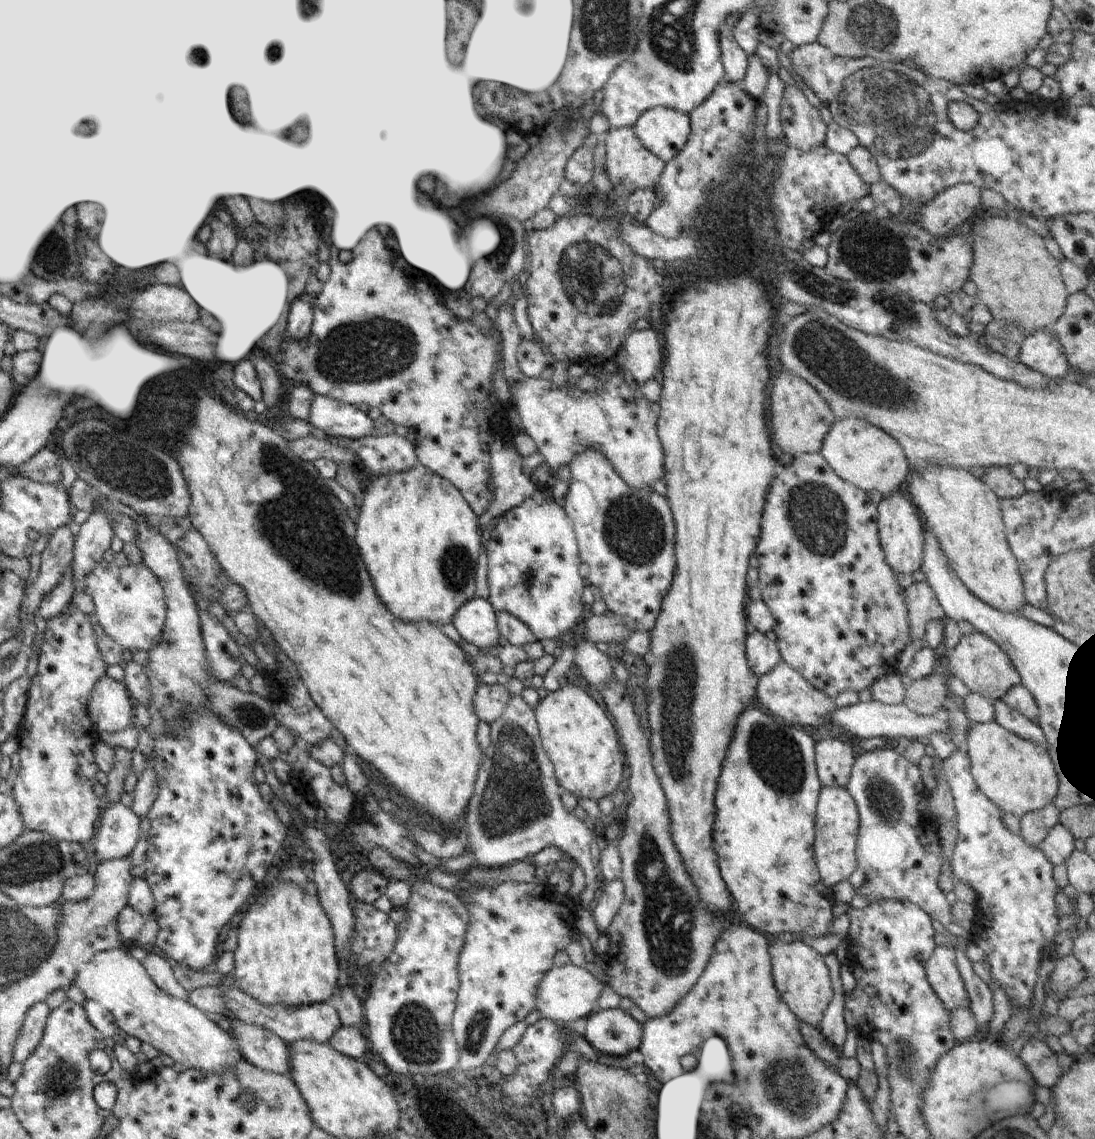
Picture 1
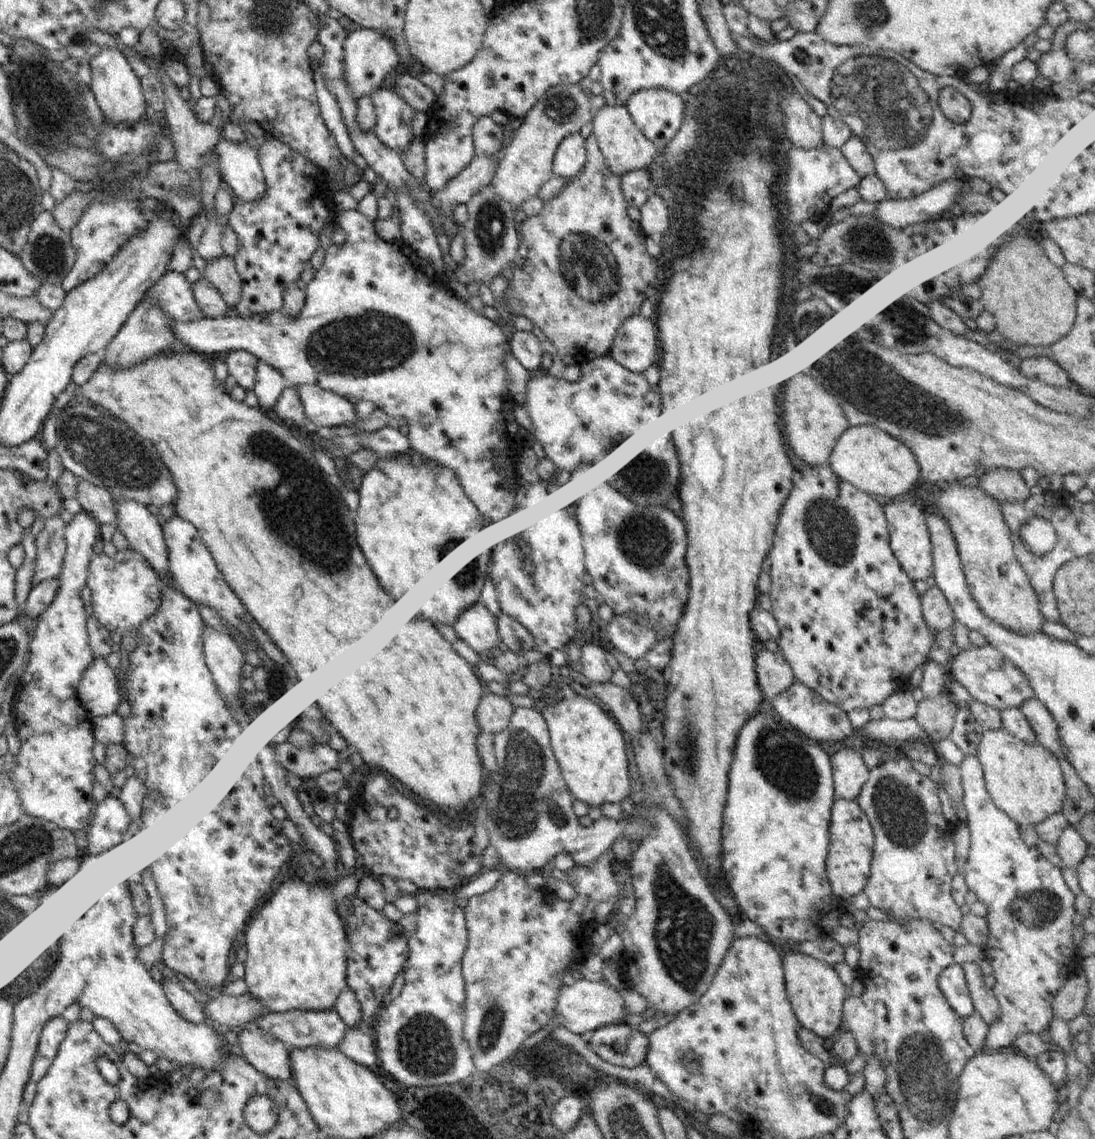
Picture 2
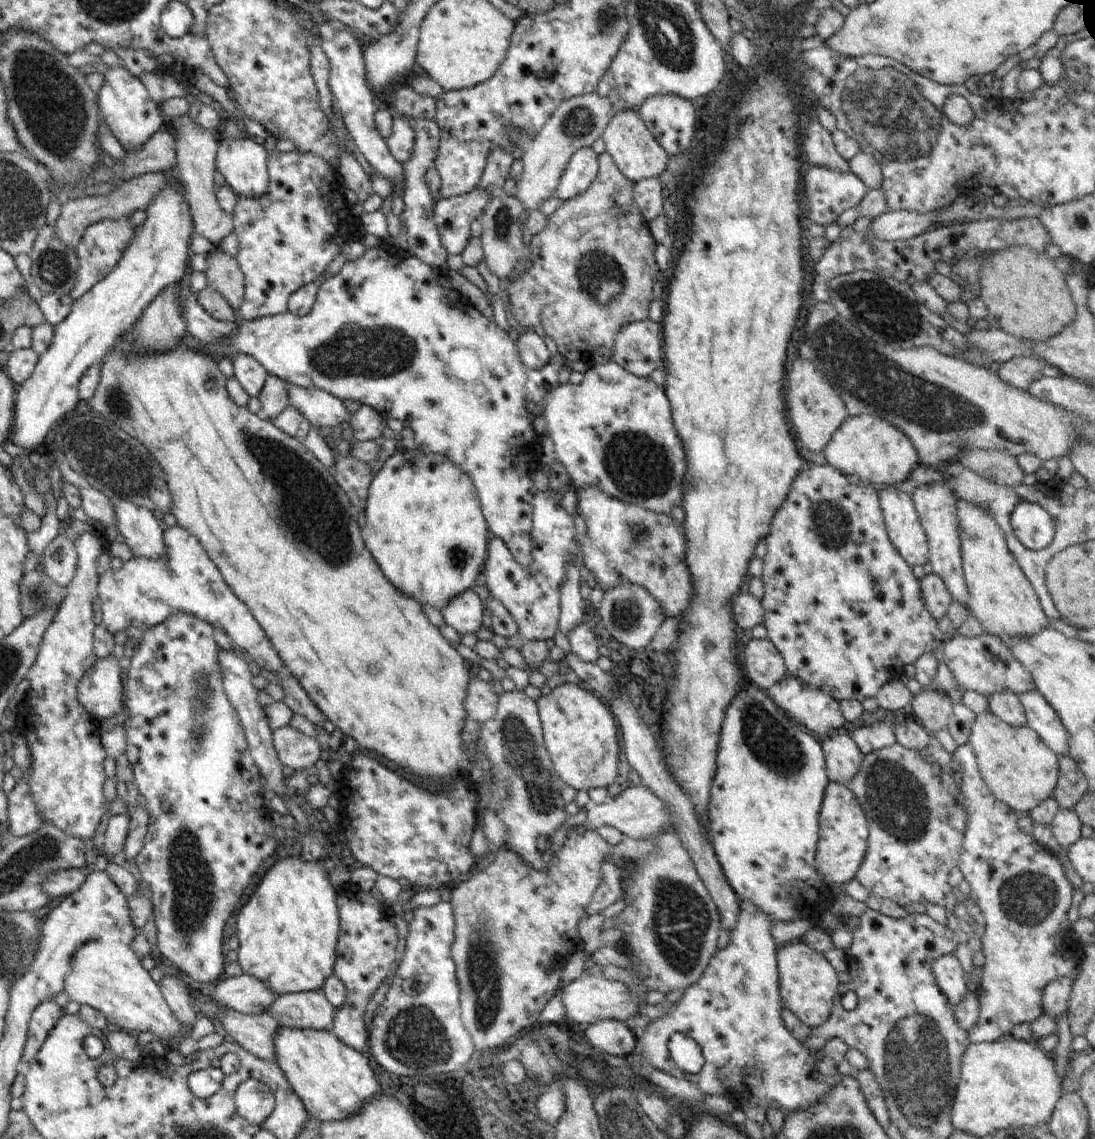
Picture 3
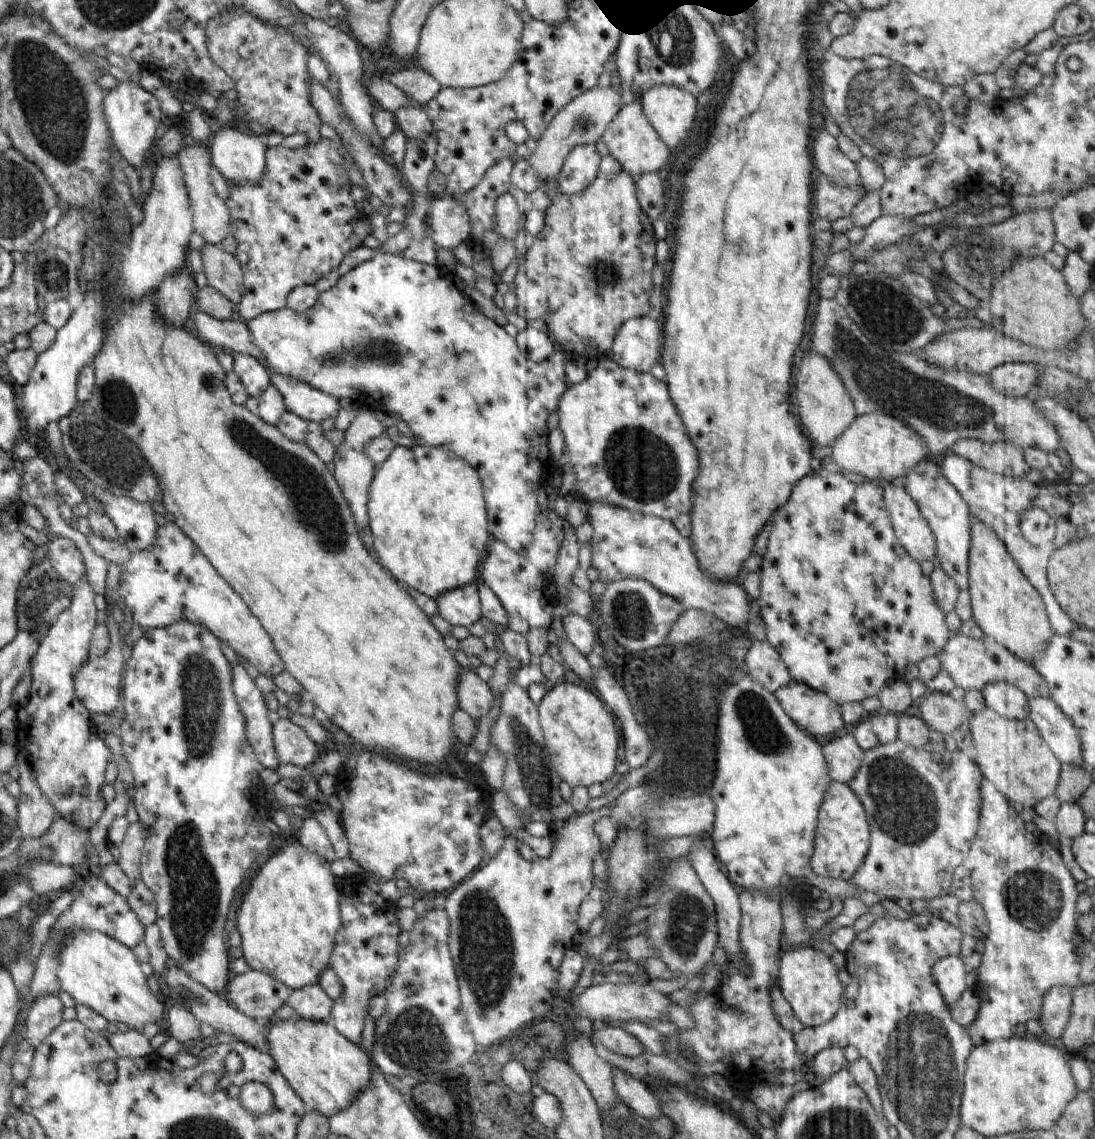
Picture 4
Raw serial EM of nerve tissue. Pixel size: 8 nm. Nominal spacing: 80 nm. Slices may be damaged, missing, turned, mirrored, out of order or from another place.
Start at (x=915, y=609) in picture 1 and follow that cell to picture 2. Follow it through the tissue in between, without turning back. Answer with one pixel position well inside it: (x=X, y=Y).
(x=938, y=615)

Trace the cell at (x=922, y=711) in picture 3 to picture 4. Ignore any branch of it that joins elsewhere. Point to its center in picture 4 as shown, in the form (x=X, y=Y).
(x=943, y=714)

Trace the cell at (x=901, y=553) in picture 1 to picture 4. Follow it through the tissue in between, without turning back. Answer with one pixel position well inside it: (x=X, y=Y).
(x=911, y=528)

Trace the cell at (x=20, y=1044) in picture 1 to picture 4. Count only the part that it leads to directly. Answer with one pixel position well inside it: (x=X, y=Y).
(x=46, y=1015)

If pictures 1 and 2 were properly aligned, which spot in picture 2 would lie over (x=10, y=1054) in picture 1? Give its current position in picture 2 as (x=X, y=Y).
(x=22, y=1070)

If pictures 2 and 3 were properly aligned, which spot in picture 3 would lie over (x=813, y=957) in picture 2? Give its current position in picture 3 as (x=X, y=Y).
(x=804, y=945)

